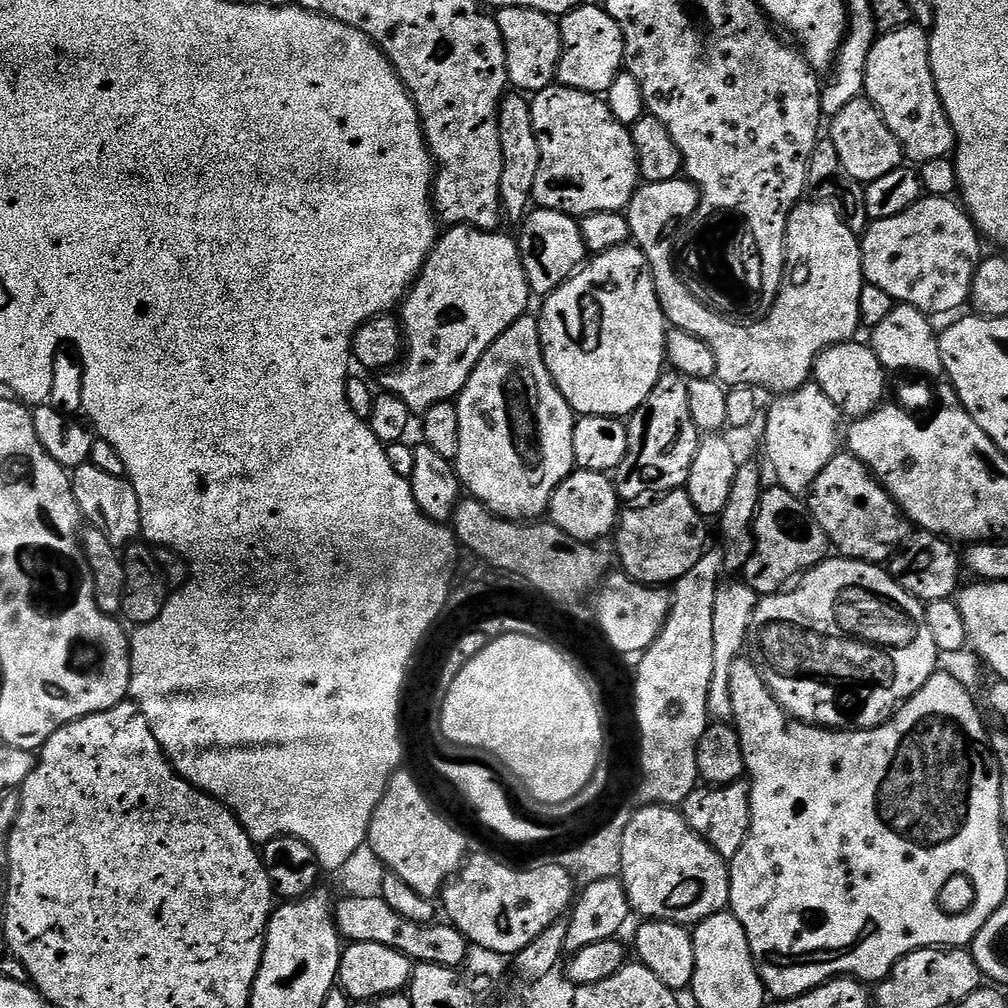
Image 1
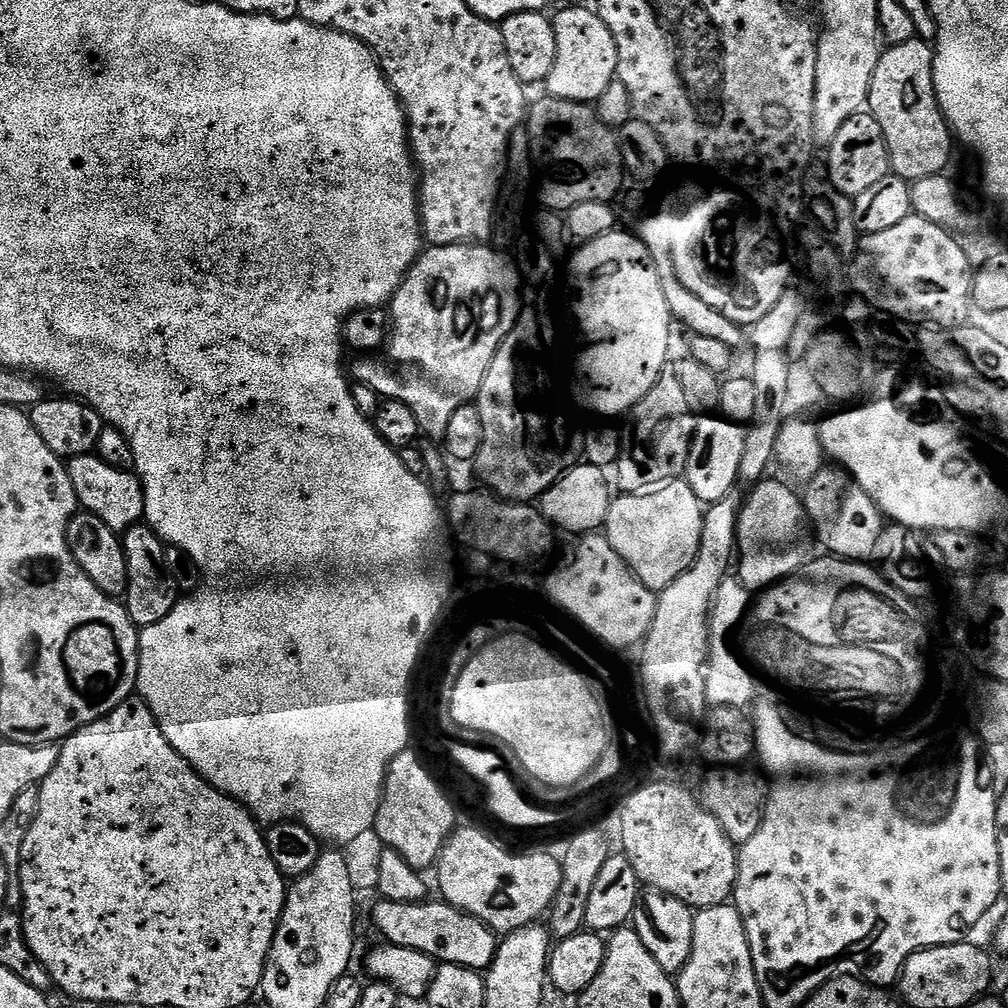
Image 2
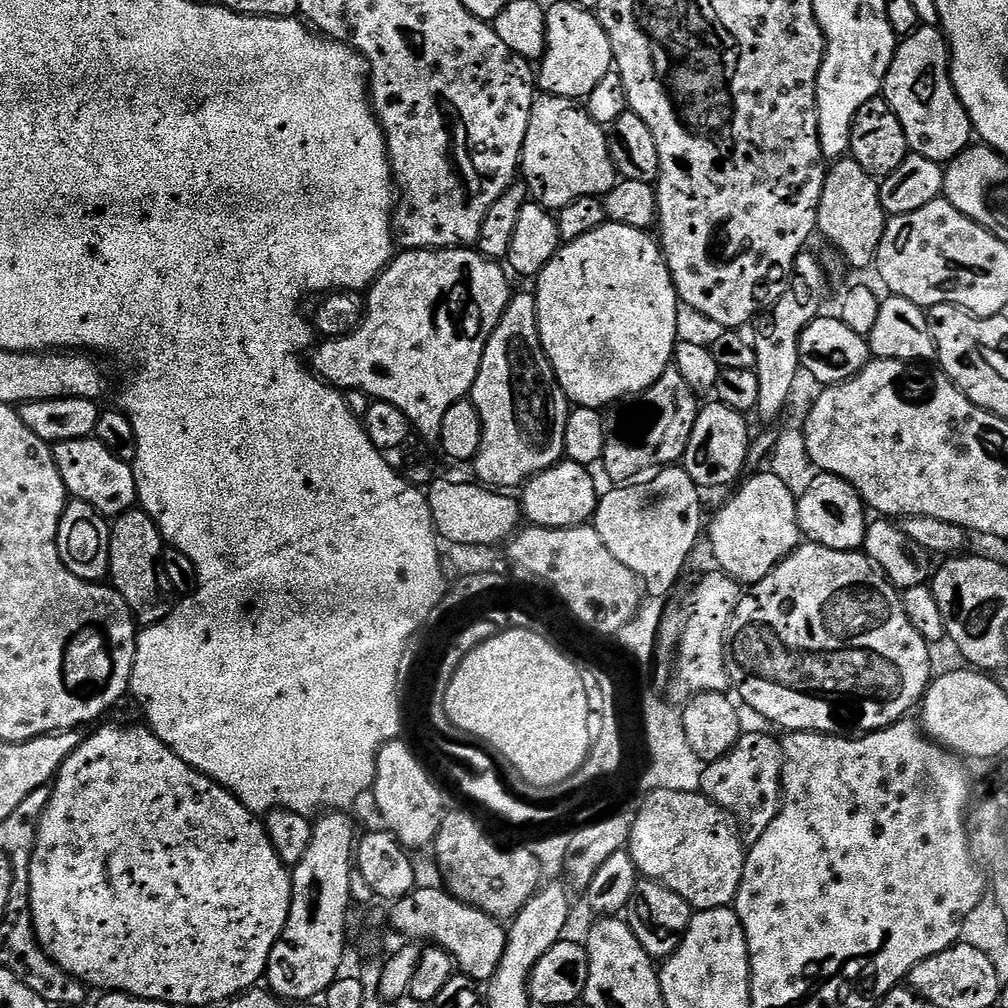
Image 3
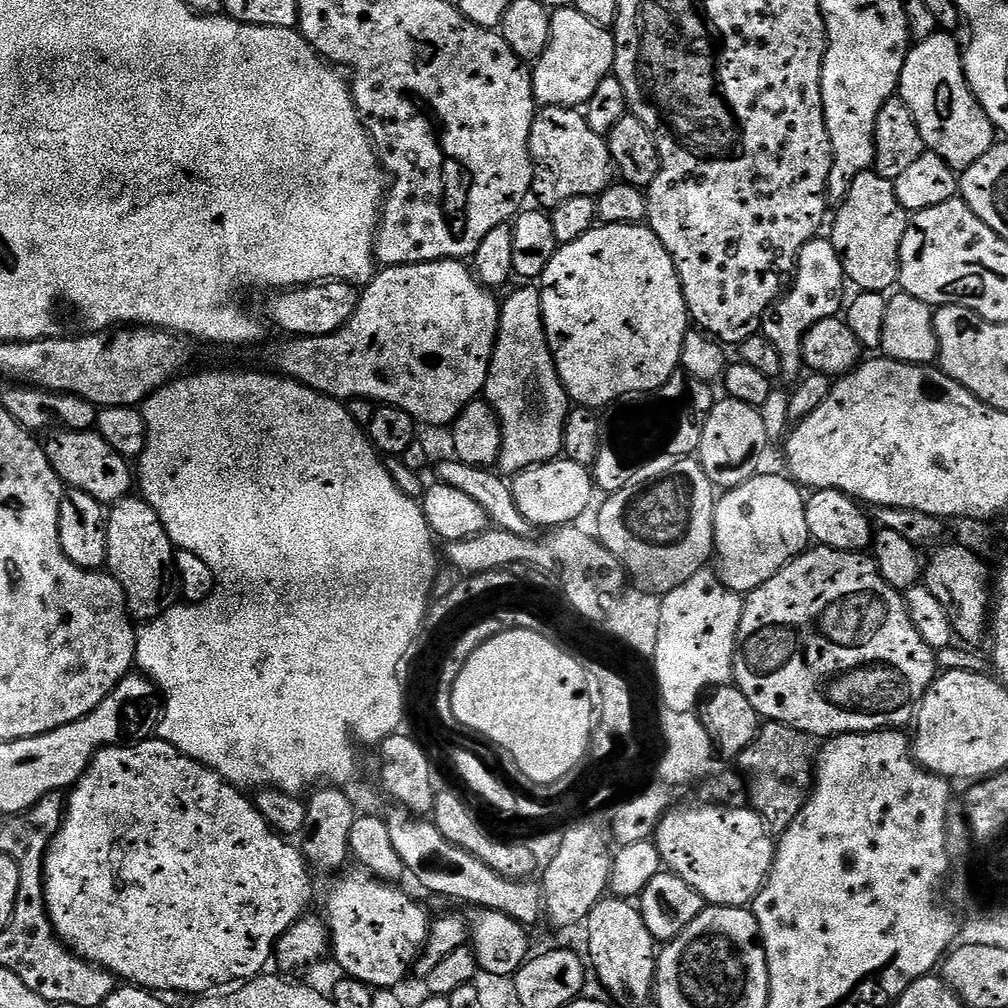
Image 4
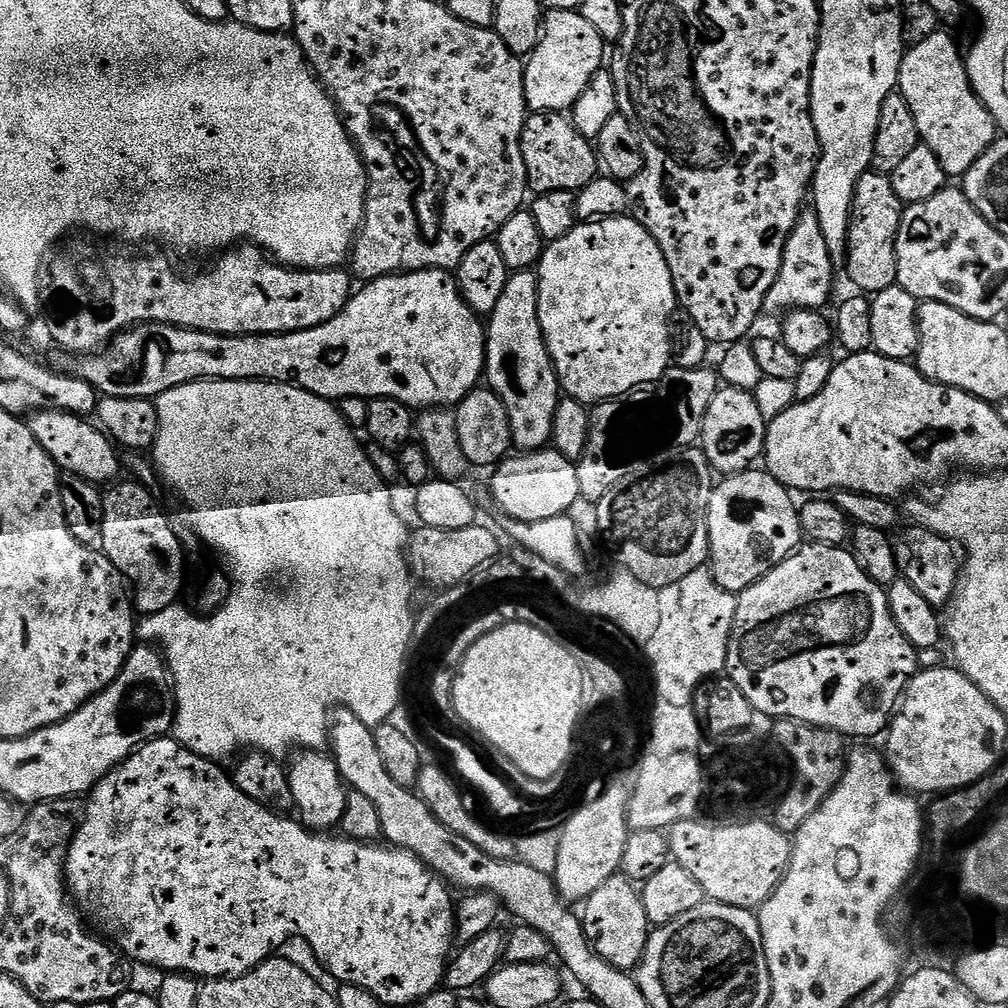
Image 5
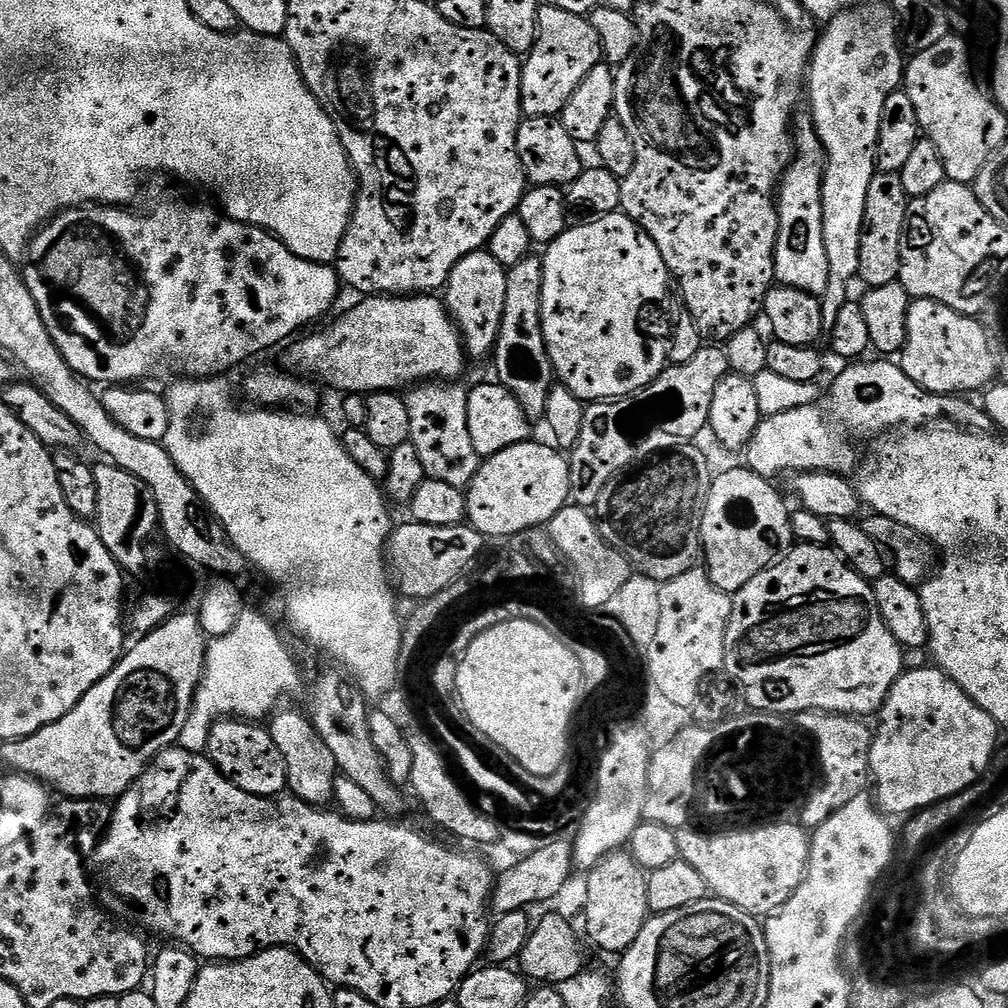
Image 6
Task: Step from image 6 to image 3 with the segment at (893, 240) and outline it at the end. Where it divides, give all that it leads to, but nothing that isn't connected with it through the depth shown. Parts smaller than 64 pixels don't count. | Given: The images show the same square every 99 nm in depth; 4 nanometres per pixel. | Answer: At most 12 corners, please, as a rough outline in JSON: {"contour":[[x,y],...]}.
{"contour":[[851,158],[824,177],[816,227],[850,267],[875,265],[877,177]]}

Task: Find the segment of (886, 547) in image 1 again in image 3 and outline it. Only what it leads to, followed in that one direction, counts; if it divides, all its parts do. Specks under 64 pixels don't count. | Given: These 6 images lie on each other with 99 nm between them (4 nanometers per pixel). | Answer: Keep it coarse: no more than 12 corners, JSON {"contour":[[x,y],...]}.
{"contour":[[820,472],[798,497],[801,533],[843,552],[870,523],[854,486]]}

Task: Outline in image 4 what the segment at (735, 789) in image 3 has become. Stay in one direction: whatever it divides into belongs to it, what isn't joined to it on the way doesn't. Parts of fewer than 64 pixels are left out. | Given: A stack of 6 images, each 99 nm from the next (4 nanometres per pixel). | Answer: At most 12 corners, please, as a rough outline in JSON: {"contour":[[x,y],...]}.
{"contour":[[765,721],[744,752],[758,815],[785,825],[812,782],[807,739]]}

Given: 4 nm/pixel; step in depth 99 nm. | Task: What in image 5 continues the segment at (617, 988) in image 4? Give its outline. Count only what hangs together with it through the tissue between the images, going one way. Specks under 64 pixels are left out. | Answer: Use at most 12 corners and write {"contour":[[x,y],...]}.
{"contour":[[612,876],[583,901],[610,966],[639,968],[650,925],[637,885]]}

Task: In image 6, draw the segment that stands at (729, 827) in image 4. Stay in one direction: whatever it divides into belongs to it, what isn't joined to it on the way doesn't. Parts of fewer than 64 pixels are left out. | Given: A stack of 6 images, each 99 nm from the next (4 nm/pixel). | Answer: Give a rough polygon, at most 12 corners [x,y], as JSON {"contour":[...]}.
{"contour":[[799,823],[677,831],[715,899],[767,918],[798,890]]}

